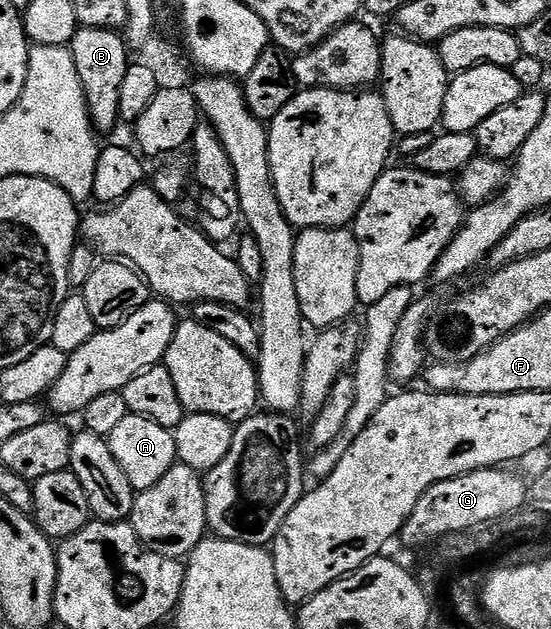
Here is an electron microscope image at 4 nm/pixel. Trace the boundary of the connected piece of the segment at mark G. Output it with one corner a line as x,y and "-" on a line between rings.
484,469
474,471
461,477
453,477
441,481
430,487
417,501
417,509
407,518
407,524
403,526
402,538
407,538
411,547
423,547
426,543
434,544
443,535
451,534
454,531
467,531
471,526
480,525
483,521
493,520
501,517
502,514
511,514
523,507
529,499
529,487
519,475
514,475
511,469

